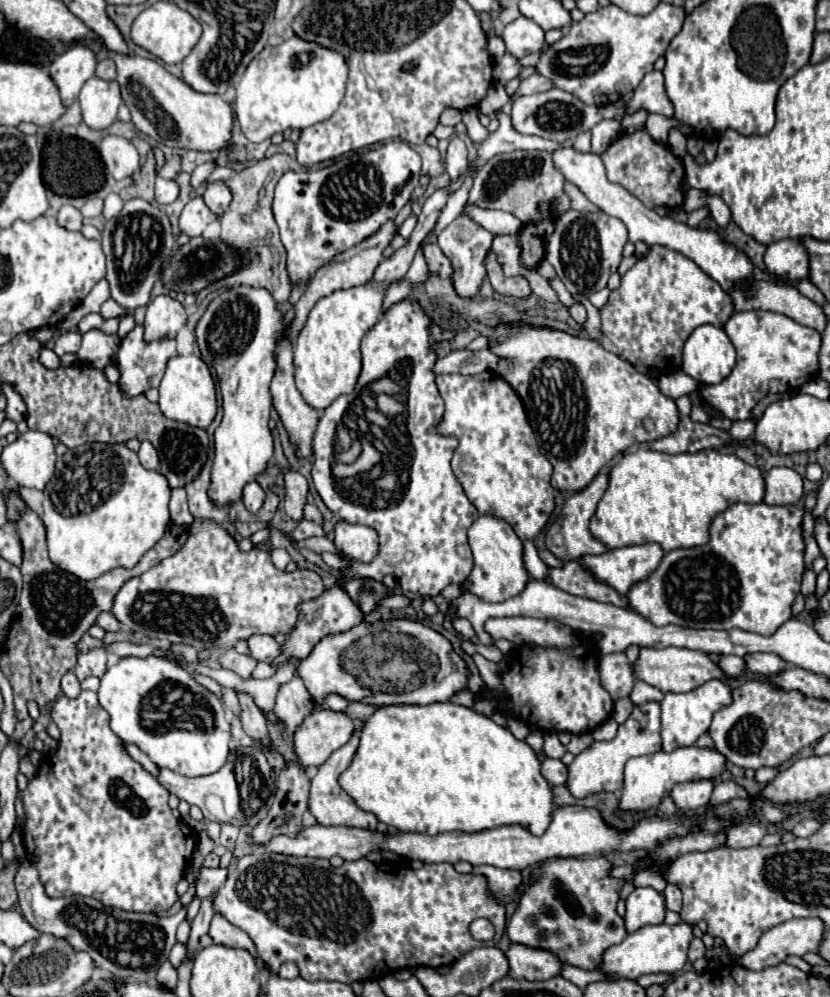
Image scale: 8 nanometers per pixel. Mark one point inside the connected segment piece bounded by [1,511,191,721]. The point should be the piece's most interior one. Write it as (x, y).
(56, 609)

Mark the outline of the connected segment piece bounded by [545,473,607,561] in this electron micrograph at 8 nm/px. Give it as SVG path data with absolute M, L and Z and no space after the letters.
M599 473L585 489L573 493L571 497L567 497L567 501L561 507L559 517L549 525L547 533L545 533L545 547L559 559L569 561L569 559L579 559L583 555L597 555L597 553L605 553L607 547L593 539L593 535L589 535L589 519L593 515L593 511L597 509L597 503L601 501L601 495L605 493L605 479L607 473Z

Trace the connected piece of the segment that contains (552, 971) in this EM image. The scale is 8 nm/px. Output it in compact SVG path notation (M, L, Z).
M511 945L507 949L511 971L509 975L527 981L545 981L559 977L565 963L549 949L543 947L527 947L527 945Z

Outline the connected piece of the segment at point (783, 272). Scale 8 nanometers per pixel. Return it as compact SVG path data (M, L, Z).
M781 239L767 247L765 265L771 273L797 283L809 277L809 253L801 239Z

